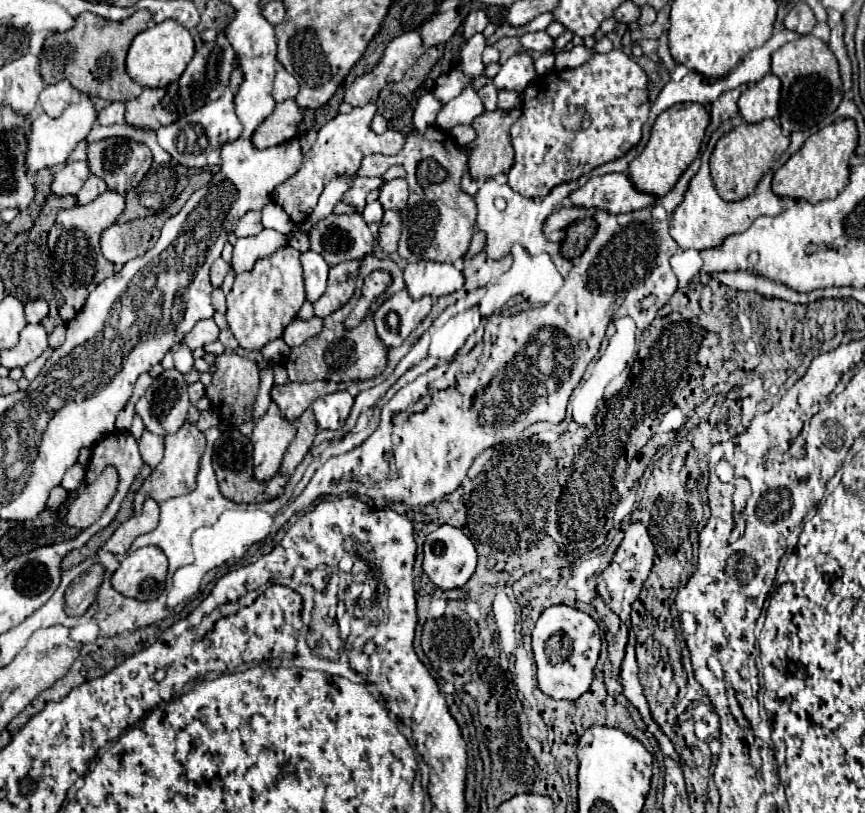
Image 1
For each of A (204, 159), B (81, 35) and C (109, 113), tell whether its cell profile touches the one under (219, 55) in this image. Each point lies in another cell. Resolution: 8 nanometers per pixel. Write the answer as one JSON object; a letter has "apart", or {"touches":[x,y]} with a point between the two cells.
{"A":{"touches":[205,102]},"B":{"touches":[135,97]},"C":{"touches":[124,113]}}

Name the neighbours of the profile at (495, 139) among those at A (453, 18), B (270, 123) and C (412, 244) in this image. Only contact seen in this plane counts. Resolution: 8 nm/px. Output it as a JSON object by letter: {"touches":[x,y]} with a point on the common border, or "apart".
{"A":"apart","B":"apart","C":{"touches":[466,157]}}

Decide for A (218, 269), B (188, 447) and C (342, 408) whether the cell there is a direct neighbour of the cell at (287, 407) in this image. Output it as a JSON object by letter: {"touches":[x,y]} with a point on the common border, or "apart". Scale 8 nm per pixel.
{"A":"apart","B":"apart","C":{"touches":[322,397]}}

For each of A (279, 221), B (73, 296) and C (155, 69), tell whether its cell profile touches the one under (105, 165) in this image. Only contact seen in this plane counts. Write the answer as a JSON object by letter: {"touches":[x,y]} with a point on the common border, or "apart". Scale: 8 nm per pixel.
{"A":"apart","B":{"touches":[116,191]},"C":"apart"}

